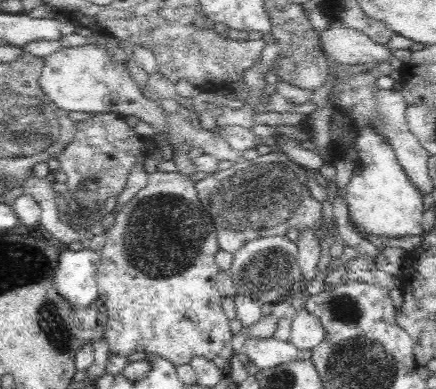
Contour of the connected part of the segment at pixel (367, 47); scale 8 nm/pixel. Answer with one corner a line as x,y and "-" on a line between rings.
330,23
327,30
319,33
319,41
329,60
340,65
375,66
384,61
389,62
393,53
386,44
376,43
366,34
341,23

